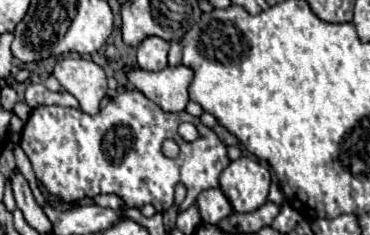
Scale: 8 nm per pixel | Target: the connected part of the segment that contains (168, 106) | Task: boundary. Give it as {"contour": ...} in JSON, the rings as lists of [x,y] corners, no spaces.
{"contour":[[[185,65],[177,67],[165,67],[157,73],[147,73],[143,69],[125,71],[129,75],[129,83],[135,85],[147,99],[155,101],[163,111],[179,113],[185,111],[185,105],[189,103],[187,87],[191,83],[191,69]]]}

